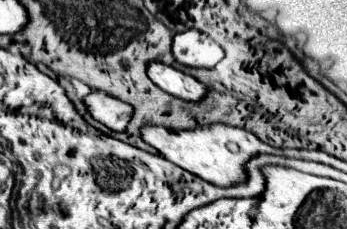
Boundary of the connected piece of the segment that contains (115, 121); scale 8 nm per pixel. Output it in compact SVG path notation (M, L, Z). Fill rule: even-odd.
M90 92L82 98L90 116L114 132L124 132L128 118L132 118L132 108L118 98L112 98L104 92Z

